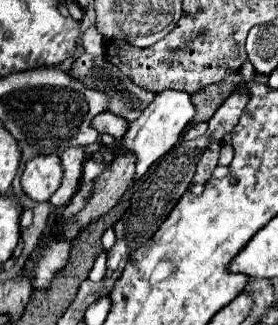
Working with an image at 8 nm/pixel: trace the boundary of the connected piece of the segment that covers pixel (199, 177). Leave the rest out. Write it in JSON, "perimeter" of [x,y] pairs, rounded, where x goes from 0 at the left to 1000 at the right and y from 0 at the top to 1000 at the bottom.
{"perimeter":[[[763,434],[741,458],[741,471],[727,471],[727,489],[712,502],[705,538],[698,538],[698,563],[741,563],[770,526],[770,514],[784,508],[784,471],[791,471],[791,440]]]}

